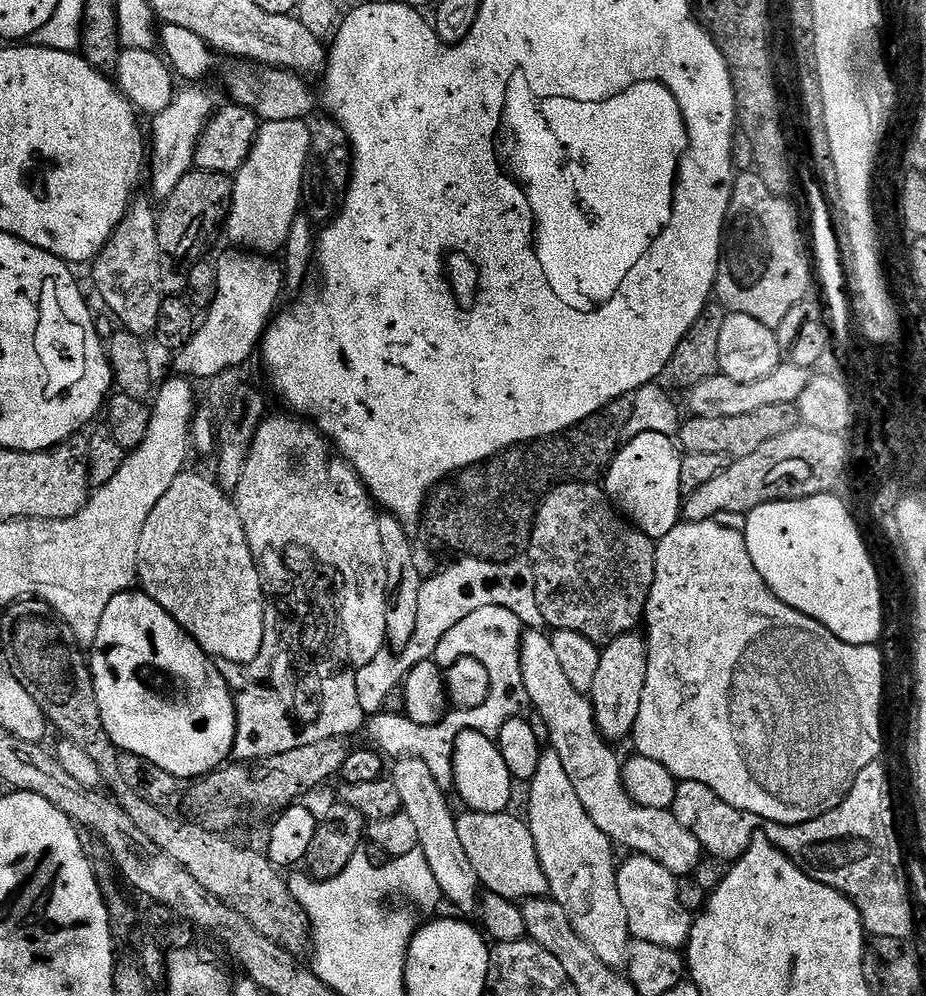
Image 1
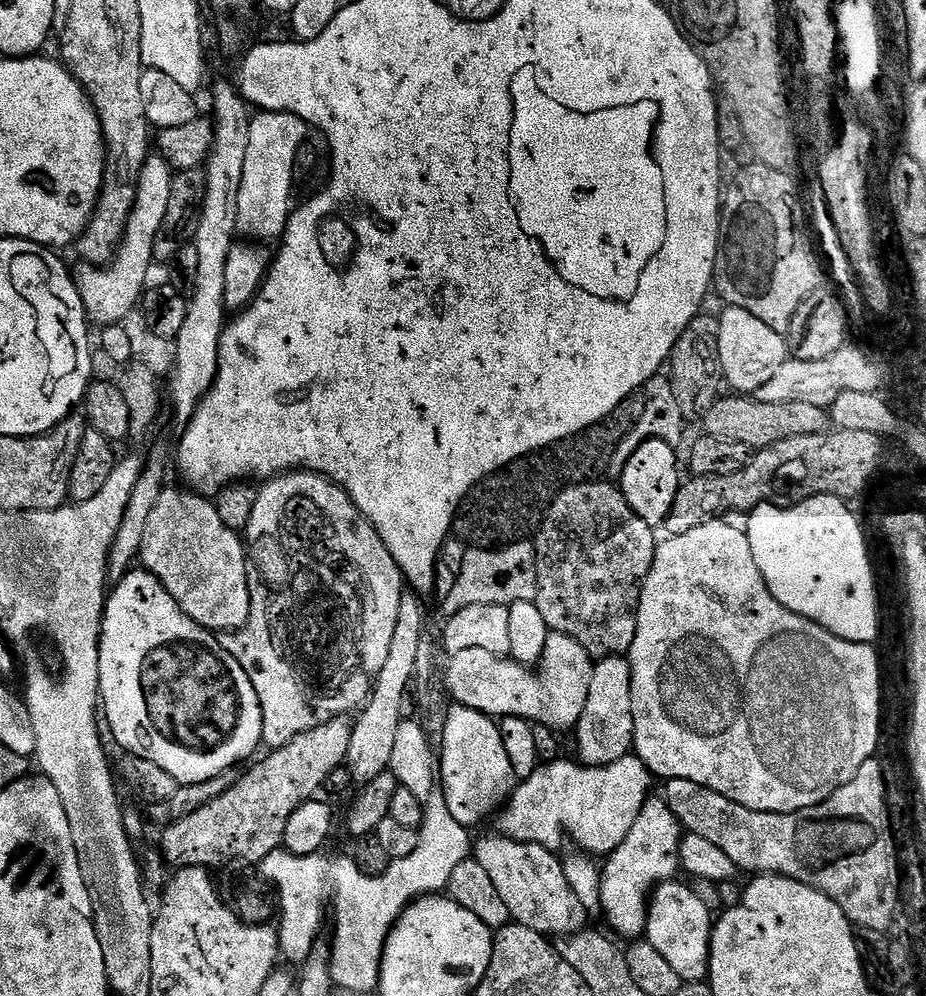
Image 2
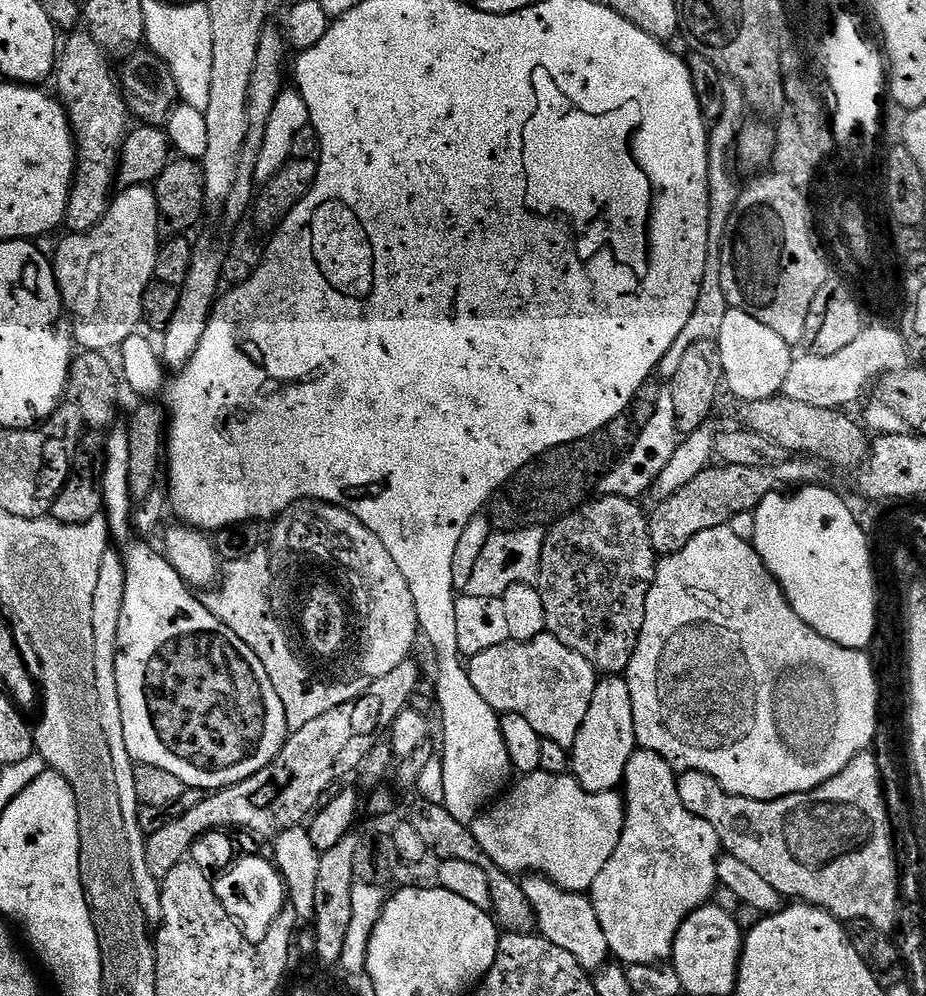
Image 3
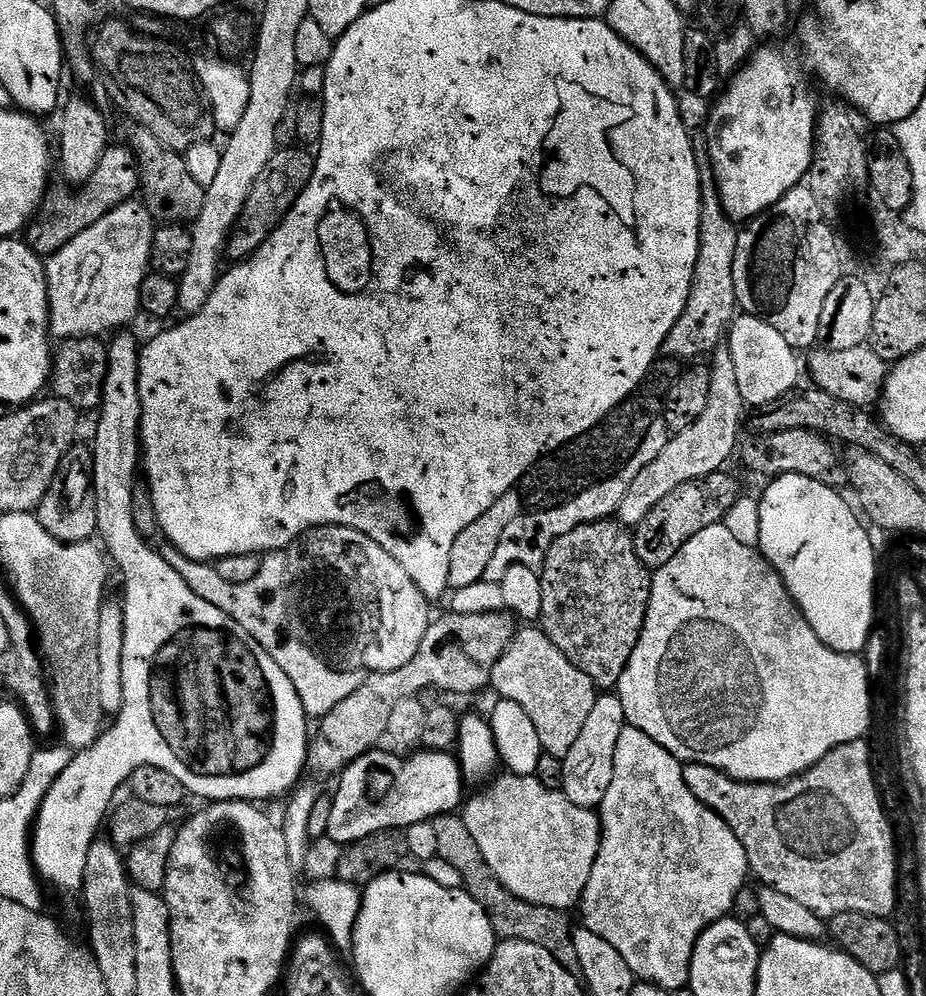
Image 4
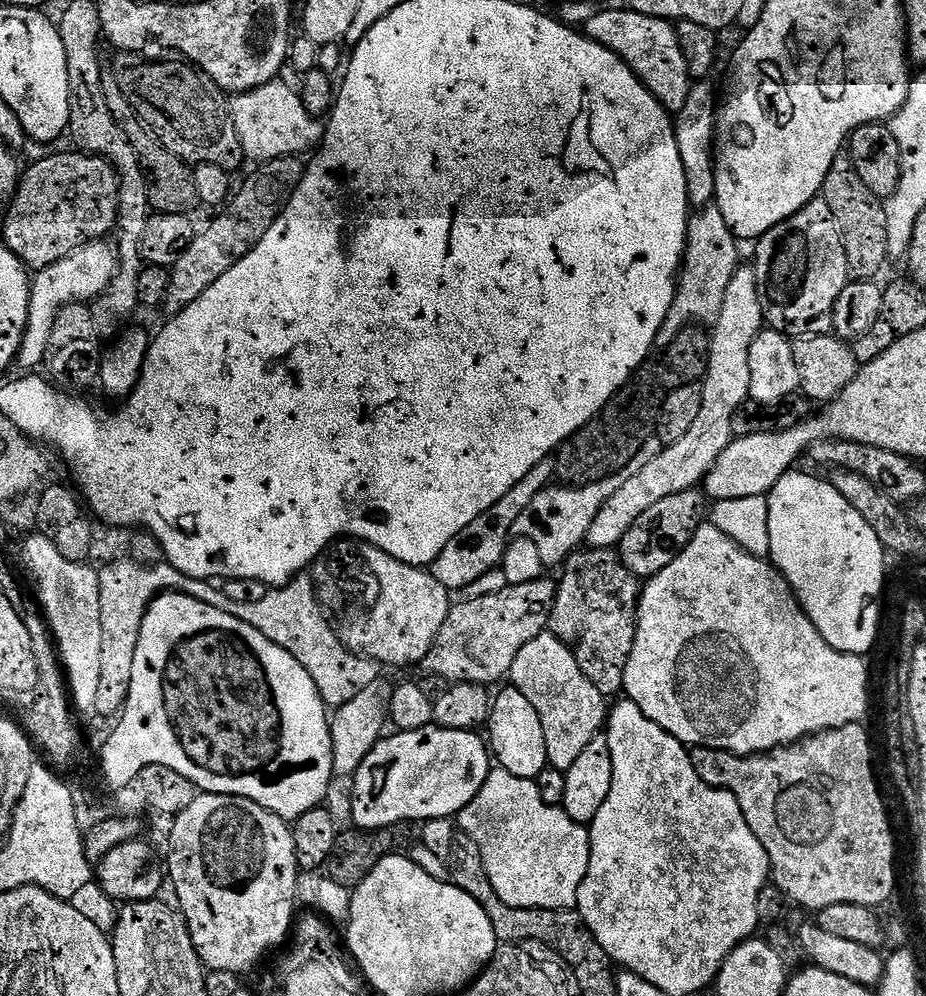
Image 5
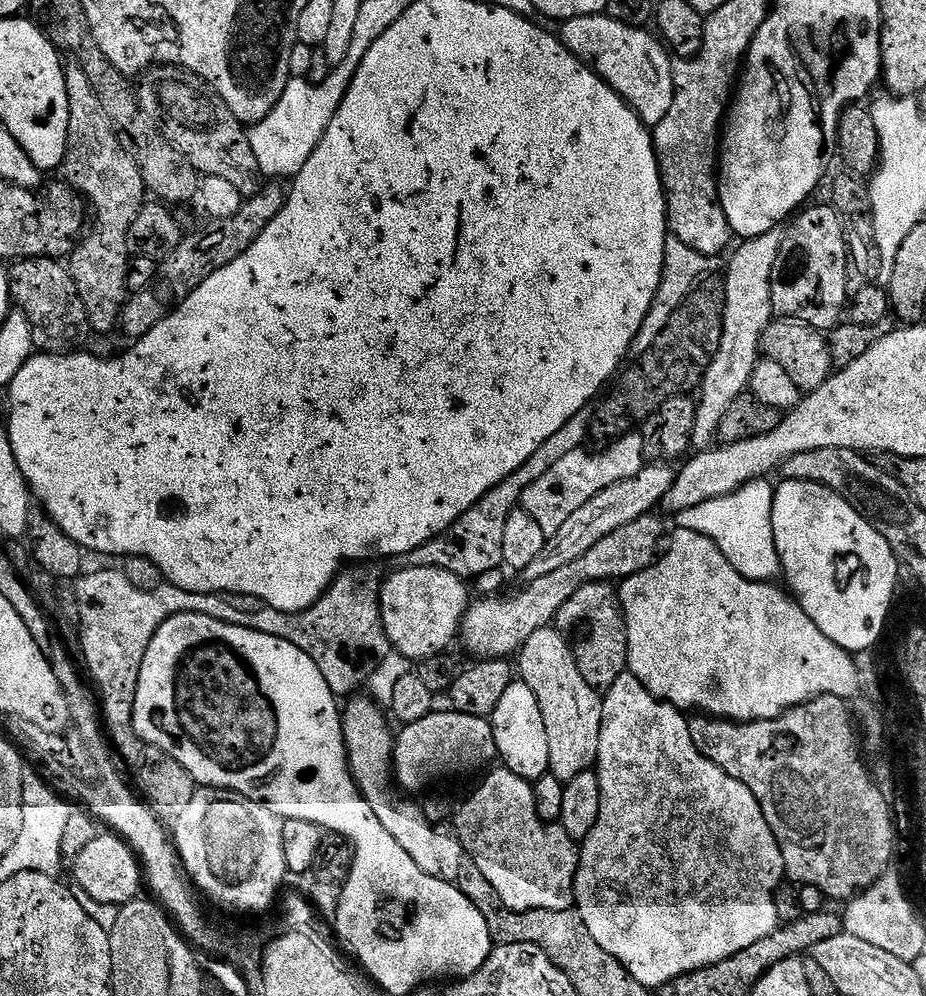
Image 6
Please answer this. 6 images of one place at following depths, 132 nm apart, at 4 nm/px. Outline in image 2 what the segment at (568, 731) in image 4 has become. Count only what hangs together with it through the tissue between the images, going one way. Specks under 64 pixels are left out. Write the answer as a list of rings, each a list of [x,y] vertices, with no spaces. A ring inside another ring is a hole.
[[[549,632],[546,638],[544,657],[538,665],[540,676],[535,676],[531,667],[490,654],[490,650],[458,650],[449,660],[446,688],[451,699],[493,718],[517,716],[547,728],[572,730],[586,710],[586,698],[590,698],[594,658],[577,640],[561,632]]]

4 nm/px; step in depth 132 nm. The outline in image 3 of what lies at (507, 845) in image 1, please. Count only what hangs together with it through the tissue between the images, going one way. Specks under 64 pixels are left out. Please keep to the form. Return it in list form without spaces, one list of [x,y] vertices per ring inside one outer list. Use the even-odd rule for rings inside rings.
[[[532,874],[523,881],[522,887],[533,913],[538,917],[538,932],[554,946],[574,954],[574,958],[585,970],[598,970],[609,959],[606,934],[598,922],[591,899],[578,892],[565,892],[547,878]]]

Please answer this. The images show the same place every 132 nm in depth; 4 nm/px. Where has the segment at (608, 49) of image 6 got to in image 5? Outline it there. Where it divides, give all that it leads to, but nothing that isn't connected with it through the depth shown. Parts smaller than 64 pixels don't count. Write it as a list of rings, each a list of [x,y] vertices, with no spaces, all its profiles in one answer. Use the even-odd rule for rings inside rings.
[[[601,10],[590,18],[590,22],[583,24],[582,31],[620,57],[669,114],[678,114],[682,106],[686,106],[694,81],[688,76],[682,47],[679,46],[675,27],[669,21],[637,12]]]

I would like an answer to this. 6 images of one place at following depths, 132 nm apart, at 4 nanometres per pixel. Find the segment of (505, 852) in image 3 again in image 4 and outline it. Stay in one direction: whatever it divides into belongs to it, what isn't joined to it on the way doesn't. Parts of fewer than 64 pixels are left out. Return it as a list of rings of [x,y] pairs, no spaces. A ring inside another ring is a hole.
[[[504,774],[501,780],[495,780],[487,785],[489,788],[485,792],[478,793],[472,801],[469,799],[462,808],[466,830],[470,830],[474,842],[478,842],[486,866],[494,870],[498,882],[502,882],[506,890],[526,902],[547,908],[575,909],[584,896],[586,882],[598,858],[602,835],[599,815],[593,809],[574,806],[563,790],[550,790],[535,776]]]

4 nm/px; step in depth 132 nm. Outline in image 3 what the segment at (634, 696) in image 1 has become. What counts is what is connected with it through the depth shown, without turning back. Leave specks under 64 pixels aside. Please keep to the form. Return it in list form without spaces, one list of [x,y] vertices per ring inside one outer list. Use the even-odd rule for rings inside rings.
[[[616,674],[601,679],[592,692],[592,701],[588,707],[584,725],[580,728],[580,732],[576,736],[576,742],[570,749],[571,775],[575,776],[576,781],[587,792],[610,792],[621,787],[628,759],[632,757],[633,752],[637,751],[638,748],[637,727],[638,721],[632,715],[632,695],[628,689],[627,679]]]

